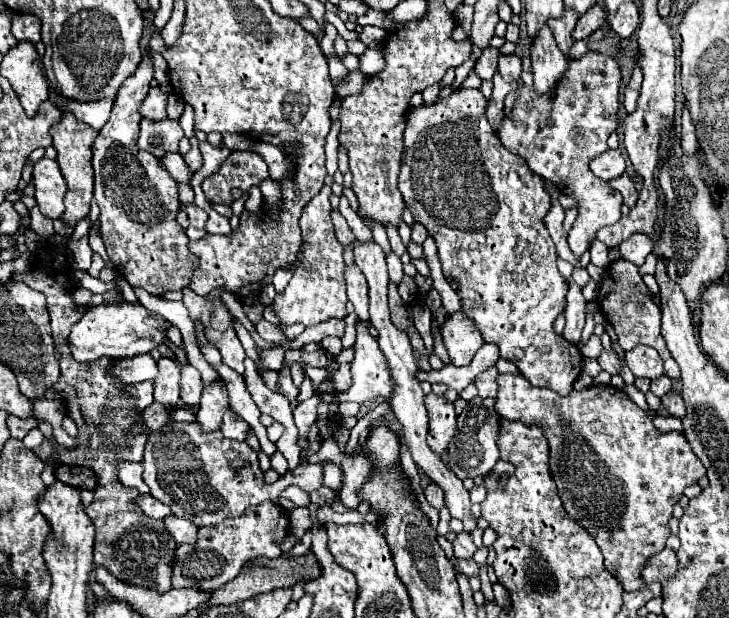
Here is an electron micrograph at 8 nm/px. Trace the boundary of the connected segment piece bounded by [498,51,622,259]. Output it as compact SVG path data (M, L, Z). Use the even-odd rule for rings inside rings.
M590 51L584 57L574 59L570 63L566 75L562 77L562 81L558 83L558 87L552 93L538 95L534 91L534 87L522 87L518 93L518 99L514 103L512 115L504 119L504 125L498 131L498 137L508 151L520 155L536 175L540 175L546 181L552 181L562 193L572 195L578 201L578 217L568 232L568 244L576 259L580 259L582 253L588 251L590 241L594 239L594 233L600 227L612 225L620 219L622 193L612 189L600 177L596 177L588 167L594 157L598 157L600 153L604 153L608 149L606 139L618 127L616 113L618 113L620 81L622 81L622 77L620 77L620 69L618 69L616 61L604 53Z

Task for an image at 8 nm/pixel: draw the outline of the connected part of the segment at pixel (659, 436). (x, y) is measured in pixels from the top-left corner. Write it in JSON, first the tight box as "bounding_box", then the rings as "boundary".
{"bounding_box":[496,375,706,591],"boundary":[[[500,375],[496,411],[506,421],[520,421],[542,429],[550,447],[550,473],[566,513],[580,527],[590,531],[604,555],[606,569],[620,581],[624,591],[636,591],[646,585],[642,569],[650,557],[664,549],[674,505],[686,487],[696,485],[698,479],[706,475],[706,467],[692,451],[686,435],[678,431],[658,431],[652,417],[624,395],[624,391],[612,385],[592,385],[582,391],[572,389],[570,395],[558,395],[556,391],[530,385],[522,375]]]}

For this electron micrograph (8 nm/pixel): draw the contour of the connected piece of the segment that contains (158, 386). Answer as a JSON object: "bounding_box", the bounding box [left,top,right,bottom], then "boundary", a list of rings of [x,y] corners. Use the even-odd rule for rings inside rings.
{"bounding_box":[154,359,180,405],"boundary":[[[158,359],[158,377],[154,379],[154,401],[166,405],[180,405],[180,369],[174,361]]]}

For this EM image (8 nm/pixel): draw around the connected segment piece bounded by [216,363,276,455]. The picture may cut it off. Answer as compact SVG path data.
M224 363L216 366L216 371L218 371L220 377L228 383L230 407L256 431L262 449L264 449L268 455L272 455L272 453L276 451L276 445L266 437L266 427L260 423L260 409L258 409L258 405L252 401L252 395L250 395L248 389L246 389L246 381L240 379L240 375Z

